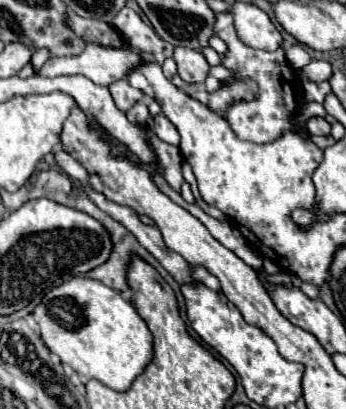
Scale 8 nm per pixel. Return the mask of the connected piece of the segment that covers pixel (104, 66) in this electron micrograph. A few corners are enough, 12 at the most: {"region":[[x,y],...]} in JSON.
{"region":[[87,43],[49,59],[39,75],[83,75],[109,87],[149,59],[129,45]]}

